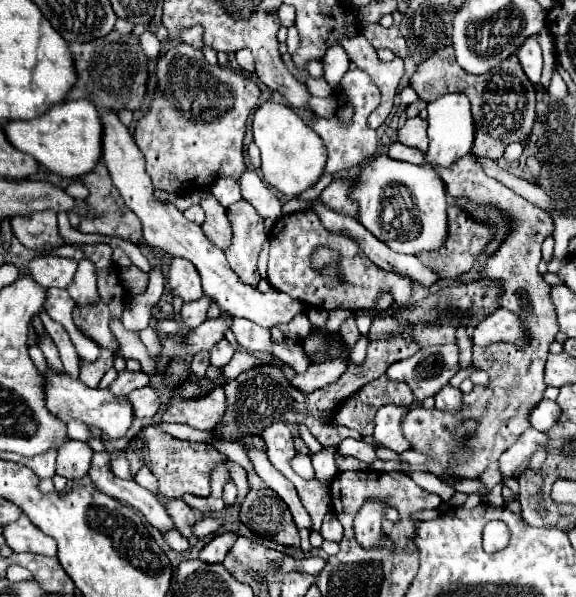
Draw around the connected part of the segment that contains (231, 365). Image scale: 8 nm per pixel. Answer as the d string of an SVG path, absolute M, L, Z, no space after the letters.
M236 352L234 356L232 356L232 360L224 366L224 378L236 378L240 372L244 372L244 370L248 370L248 368L254 368L254 366L258 366L258 364L264 364L264 362L268 362L268 364L274 364L274 366L280 366L278 362L274 362L274 360L260 360L260 358L256 358L256 356L252 356L252 354L246 354L246 352Z

